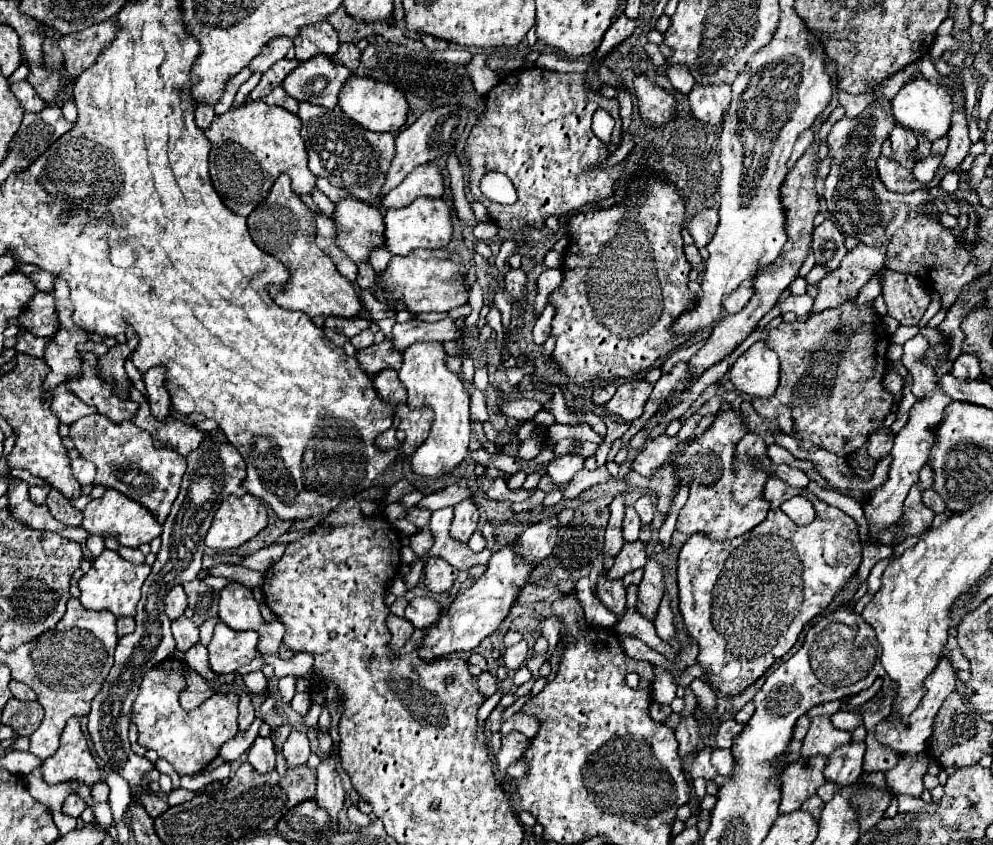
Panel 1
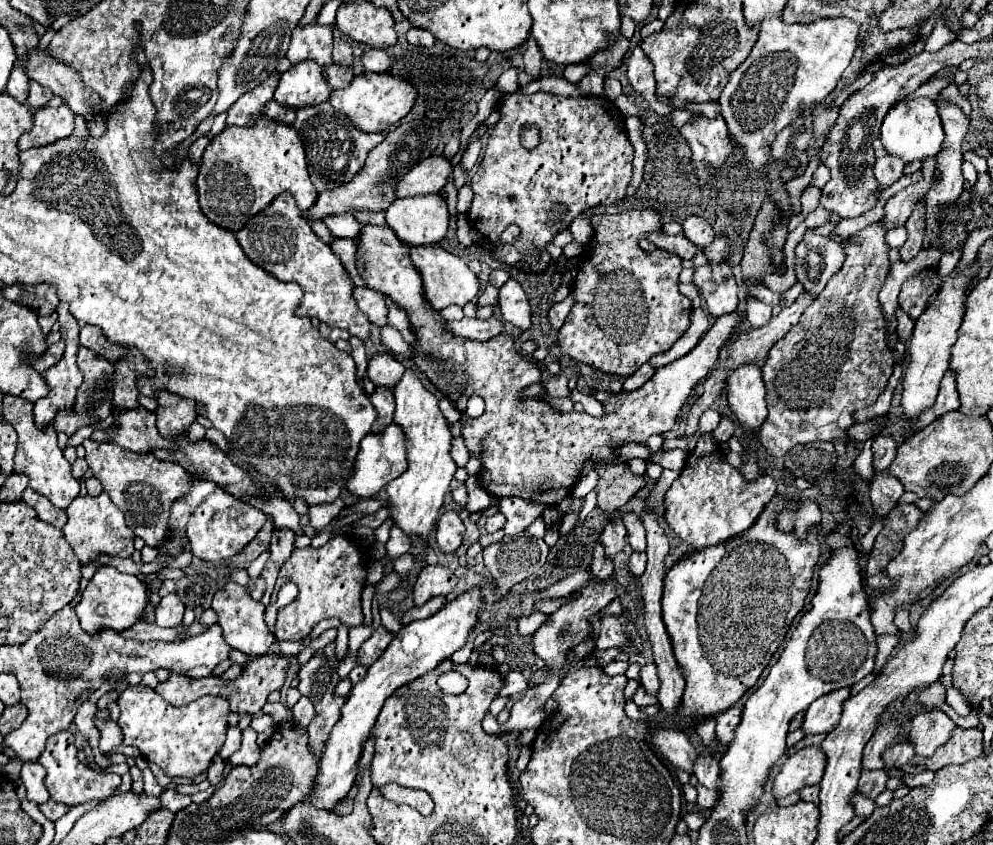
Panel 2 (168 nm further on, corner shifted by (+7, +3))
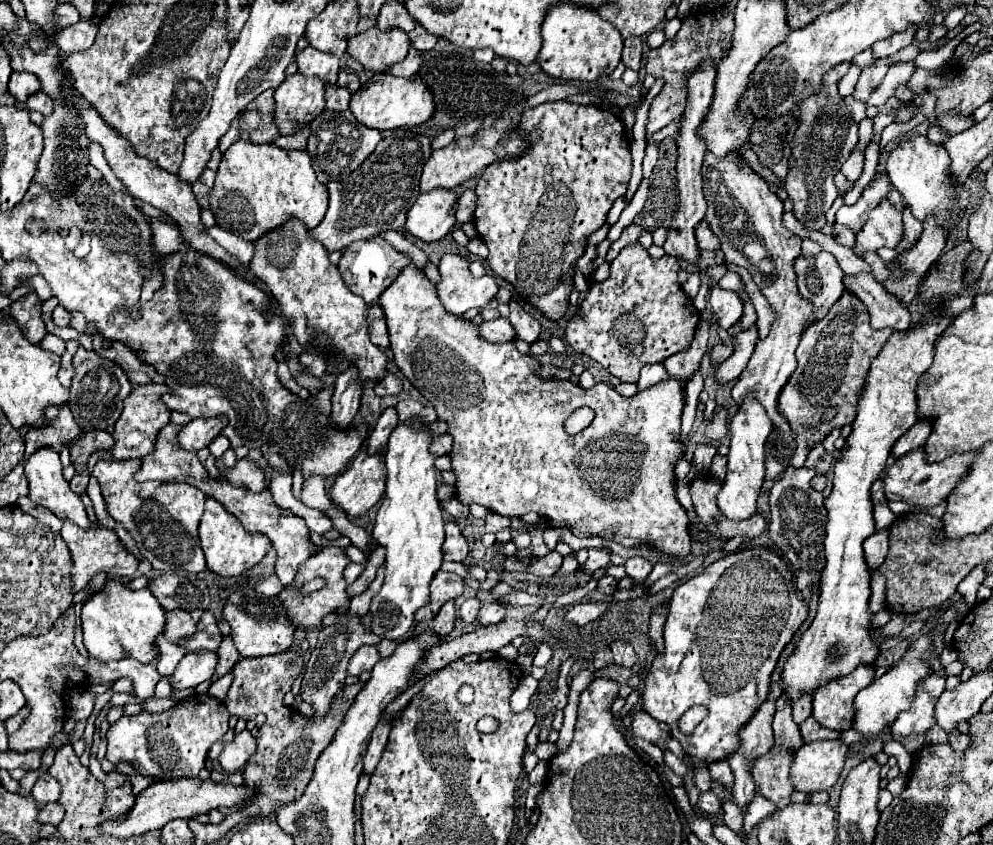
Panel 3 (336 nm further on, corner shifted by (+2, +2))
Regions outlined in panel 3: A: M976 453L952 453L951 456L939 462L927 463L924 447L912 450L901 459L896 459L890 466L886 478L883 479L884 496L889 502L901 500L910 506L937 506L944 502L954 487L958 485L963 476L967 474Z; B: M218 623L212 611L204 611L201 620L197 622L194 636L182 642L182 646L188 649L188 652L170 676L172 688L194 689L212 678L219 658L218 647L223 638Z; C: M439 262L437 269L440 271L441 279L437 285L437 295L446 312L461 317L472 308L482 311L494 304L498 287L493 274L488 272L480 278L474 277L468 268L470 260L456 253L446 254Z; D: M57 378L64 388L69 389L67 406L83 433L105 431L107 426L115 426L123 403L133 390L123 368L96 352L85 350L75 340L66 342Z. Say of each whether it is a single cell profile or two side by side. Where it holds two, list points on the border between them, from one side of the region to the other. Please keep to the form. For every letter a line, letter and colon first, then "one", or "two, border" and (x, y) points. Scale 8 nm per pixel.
A: one
B: two, border (188, 650), (204, 648), (216, 653)
C: one
D: two, border (78, 344), (72, 356), (74, 374), (69, 388)

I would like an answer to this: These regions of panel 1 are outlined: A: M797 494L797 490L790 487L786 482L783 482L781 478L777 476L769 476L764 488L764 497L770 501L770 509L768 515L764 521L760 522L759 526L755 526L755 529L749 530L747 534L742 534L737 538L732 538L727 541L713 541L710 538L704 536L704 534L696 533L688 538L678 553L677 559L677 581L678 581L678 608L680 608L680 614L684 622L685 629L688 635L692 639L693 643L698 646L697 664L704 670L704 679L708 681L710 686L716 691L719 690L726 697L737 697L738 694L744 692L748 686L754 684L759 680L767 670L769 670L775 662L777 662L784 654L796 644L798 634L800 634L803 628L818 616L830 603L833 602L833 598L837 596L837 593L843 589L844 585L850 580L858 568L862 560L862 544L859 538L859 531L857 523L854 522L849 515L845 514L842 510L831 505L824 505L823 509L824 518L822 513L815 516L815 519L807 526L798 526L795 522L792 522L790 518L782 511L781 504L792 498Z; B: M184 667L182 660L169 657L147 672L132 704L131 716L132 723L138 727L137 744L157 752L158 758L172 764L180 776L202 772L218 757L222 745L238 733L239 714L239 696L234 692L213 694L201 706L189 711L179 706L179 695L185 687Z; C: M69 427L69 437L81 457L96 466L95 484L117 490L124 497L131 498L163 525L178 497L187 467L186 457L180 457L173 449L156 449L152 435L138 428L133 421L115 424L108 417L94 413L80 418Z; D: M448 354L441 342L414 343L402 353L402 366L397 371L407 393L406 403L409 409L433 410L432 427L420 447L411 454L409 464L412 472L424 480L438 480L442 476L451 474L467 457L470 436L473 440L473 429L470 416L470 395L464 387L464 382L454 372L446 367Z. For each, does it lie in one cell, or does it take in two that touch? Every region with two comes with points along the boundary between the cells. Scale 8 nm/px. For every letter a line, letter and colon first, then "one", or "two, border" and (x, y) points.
A: one
B: one
C: one
D: one

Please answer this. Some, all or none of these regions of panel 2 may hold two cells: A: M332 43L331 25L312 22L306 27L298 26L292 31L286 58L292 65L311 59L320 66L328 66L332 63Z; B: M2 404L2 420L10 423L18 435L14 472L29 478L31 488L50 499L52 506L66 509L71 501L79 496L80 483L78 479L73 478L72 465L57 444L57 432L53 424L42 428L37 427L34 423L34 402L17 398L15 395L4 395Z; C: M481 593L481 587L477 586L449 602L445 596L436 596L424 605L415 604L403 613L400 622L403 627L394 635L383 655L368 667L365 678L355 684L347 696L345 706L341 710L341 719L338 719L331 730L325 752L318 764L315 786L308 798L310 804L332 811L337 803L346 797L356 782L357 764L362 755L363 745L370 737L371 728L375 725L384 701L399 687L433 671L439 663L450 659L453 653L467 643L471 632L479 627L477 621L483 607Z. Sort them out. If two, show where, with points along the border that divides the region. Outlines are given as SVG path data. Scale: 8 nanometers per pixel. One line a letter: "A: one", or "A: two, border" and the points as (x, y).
A: one
B: one
C: two, border (446, 601), (427, 618), (412, 620), (403, 625)

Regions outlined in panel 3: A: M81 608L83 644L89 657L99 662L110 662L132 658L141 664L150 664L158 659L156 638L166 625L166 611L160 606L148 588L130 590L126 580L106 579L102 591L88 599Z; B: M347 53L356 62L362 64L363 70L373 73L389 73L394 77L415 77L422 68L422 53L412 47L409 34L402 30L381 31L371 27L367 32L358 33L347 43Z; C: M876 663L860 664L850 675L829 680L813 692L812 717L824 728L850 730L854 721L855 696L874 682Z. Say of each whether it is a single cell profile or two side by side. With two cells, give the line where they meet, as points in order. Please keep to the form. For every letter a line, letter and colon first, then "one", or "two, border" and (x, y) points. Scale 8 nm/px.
A: one
B: two, border (411, 46), (407, 54), (389, 68), (389, 72)
C: one

